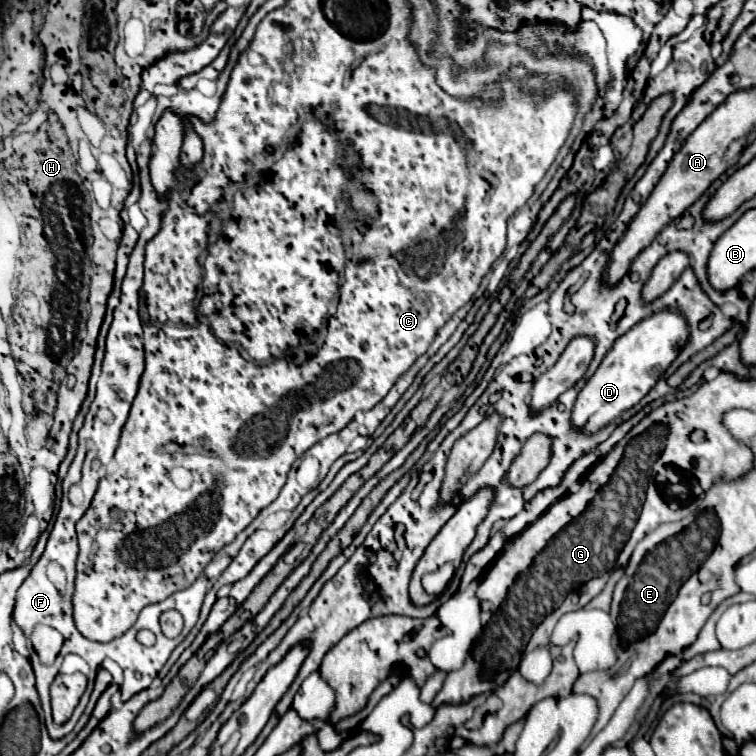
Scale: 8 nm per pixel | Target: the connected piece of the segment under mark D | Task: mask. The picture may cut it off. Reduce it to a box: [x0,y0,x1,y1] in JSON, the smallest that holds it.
[571,311,689,435]

